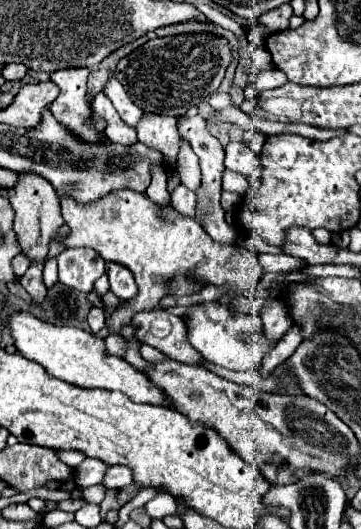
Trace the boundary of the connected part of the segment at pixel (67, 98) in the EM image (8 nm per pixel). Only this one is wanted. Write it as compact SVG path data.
M69 68L55 70L51 74L51 82L59 86L59 96L51 104L53 116L67 126L73 134L83 138L85 142L101 142L105 140L103 132L95 132L89 124L89 106L85 102L87 92L87 68Z

